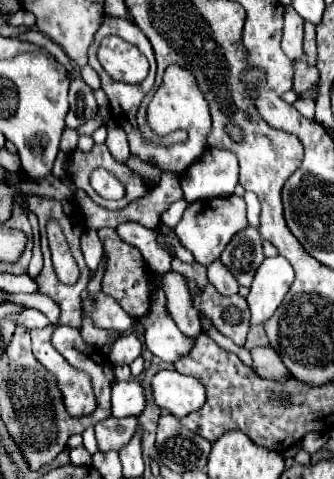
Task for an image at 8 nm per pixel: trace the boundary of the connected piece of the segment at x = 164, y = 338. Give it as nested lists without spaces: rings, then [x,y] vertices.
[[[154,274],[154,282],[156,282],[158,290],[152,294],[152,308],[150,308],[148,316],[140,320],[146,326],[146,342],[144,344],[160,360],[176,362],[180,356],[184,356],[186,352],[192,350],[194,340],[186,338],[176,328],[172,318],[168,316],[166,298],[164,298],[164,292],[160,286],[160,276]]]

